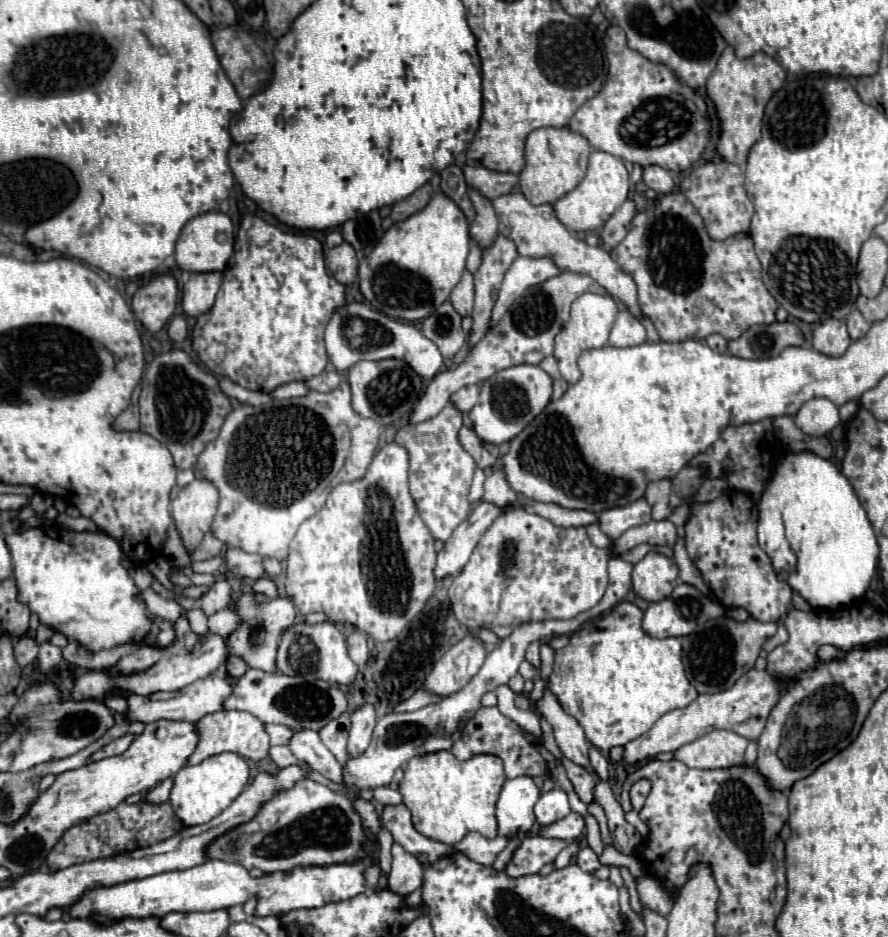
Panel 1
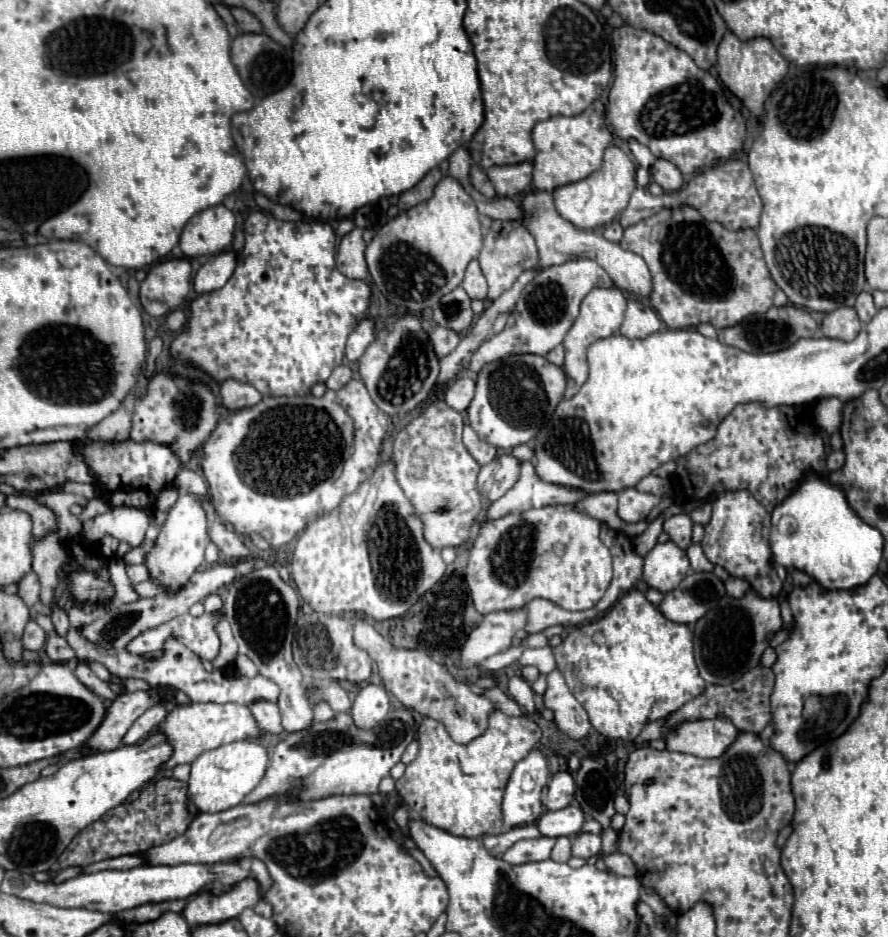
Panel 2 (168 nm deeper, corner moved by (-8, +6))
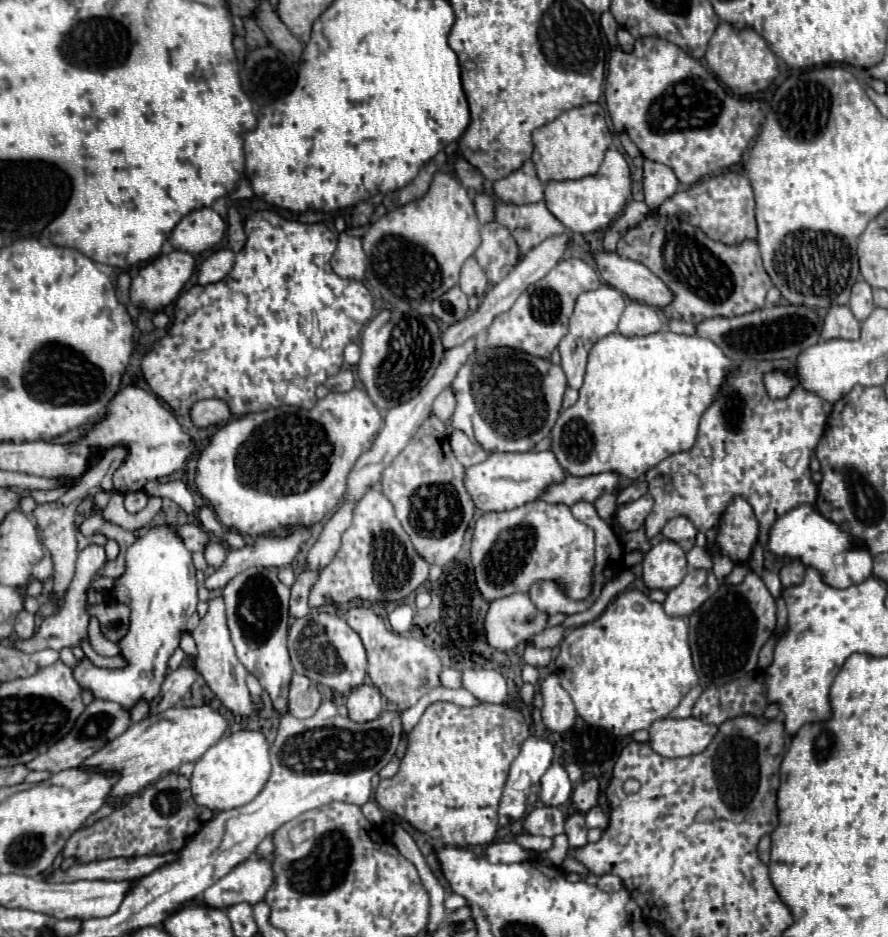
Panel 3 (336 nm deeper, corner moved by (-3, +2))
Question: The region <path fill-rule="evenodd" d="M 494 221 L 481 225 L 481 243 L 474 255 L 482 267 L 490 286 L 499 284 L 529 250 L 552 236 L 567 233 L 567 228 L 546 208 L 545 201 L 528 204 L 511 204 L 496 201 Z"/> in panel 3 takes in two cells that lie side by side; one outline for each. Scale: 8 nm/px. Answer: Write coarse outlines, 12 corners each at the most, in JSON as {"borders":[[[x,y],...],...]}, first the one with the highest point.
{"borders":[[[496,201],[494,221],[512,233],[521,257],[568,232],[545,201]],[[481,225],[474,255],[490,286],[521,262],[512,233]]]}

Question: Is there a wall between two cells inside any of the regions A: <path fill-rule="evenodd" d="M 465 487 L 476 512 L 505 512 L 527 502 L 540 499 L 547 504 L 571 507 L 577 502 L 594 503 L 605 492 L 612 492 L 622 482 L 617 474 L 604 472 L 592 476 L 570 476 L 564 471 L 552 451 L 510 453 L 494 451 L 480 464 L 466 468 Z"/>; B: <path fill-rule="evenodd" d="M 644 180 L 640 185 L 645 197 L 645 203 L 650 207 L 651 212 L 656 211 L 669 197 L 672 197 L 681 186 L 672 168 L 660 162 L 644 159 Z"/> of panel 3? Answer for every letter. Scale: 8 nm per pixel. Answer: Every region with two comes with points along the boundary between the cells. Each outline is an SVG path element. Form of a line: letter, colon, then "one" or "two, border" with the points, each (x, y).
A: two, border (567, 475), (560, 481), (550, 483), (539, 494), (539, 498)
B: one

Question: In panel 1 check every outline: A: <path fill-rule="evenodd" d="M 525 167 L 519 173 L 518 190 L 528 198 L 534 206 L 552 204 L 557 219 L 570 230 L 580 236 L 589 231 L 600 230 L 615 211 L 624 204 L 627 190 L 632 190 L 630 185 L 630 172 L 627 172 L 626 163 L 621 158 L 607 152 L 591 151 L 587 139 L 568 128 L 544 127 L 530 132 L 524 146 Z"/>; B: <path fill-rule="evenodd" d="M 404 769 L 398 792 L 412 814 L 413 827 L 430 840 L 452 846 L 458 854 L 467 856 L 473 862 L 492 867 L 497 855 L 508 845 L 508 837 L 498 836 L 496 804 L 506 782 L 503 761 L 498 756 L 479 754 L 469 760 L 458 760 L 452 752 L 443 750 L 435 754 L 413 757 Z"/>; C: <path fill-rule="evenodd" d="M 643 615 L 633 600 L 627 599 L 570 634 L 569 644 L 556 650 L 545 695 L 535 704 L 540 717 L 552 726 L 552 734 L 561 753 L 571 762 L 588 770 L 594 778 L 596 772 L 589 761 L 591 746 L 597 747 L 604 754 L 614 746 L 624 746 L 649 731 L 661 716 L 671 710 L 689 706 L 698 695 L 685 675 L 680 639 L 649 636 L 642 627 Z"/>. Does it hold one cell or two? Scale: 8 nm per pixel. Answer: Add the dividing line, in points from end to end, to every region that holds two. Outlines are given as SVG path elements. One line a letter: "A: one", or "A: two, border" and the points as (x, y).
A: two, border (591, 151), (587, 158), (587, 167), (583, 177), (570, 191), (559, 197), (553, 204)
B: two, border (497, 834), (495, 837), (489, 838), (477, 831), (469, 831), (452, 847)
C: two, border (547, 687), (556, 698), (560, 707), (580, 725), (587, 741), (591, 745)

